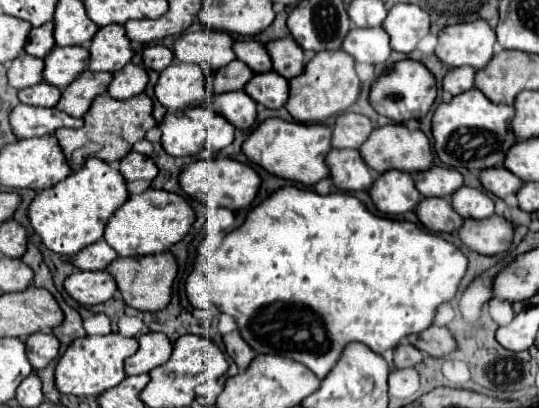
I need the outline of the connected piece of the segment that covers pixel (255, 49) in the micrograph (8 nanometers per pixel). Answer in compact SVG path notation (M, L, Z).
M235 41L233 51L235 51L237 59L243 61L245 65L249 65L249 69L253 73L265 73L273 67L267 49L257 41Z

